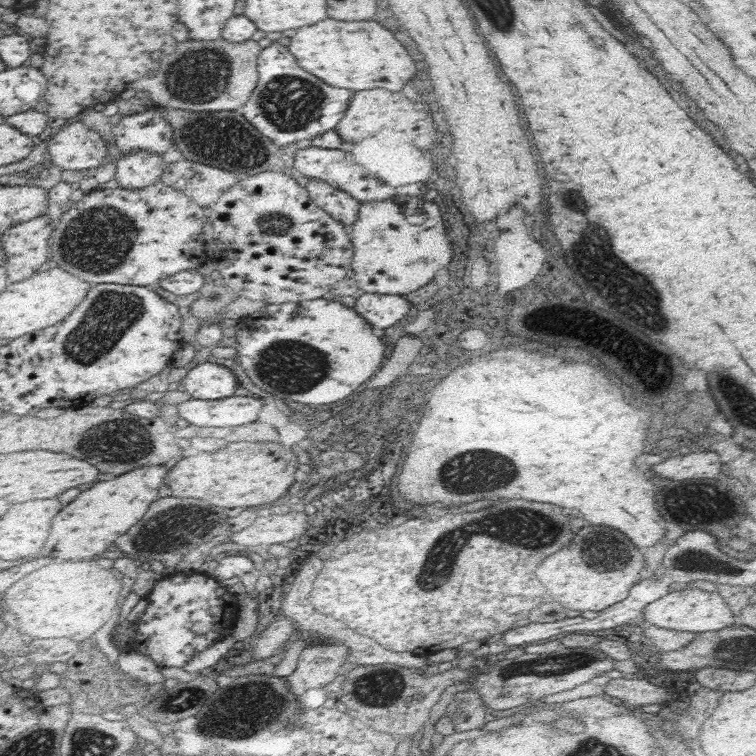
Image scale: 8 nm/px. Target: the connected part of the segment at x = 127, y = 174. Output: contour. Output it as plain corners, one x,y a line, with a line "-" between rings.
130,152
116,164
115,179
126,190
142,190
161,181
164,160
149,152

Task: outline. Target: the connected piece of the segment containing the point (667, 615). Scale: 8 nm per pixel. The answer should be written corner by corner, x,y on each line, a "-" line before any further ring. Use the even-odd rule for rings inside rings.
700,584
672,591
667,596
656,600
656,602
650,602
646,606
644,622
648,620
648,622
652,622
660,628
695,633
718,631
737,623
737,615
734,614
732,608
720,598
721,594
716,594
712,590
718,590
719,592
717,587
700,586

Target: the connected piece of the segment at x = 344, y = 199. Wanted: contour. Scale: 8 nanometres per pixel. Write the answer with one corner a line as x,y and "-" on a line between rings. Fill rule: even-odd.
310,178
306,188
318,207
348,229
358,220
358,201
348,193
315,178

